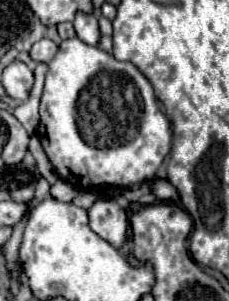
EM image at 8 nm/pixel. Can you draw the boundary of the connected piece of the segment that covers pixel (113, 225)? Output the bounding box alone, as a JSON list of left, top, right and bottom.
[88,200,128,250]

